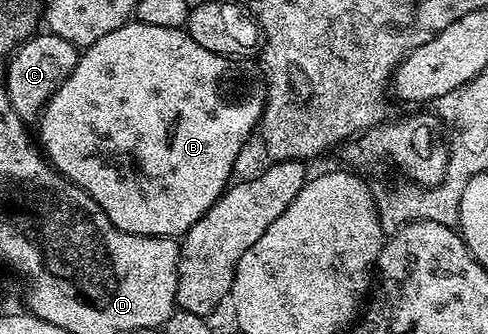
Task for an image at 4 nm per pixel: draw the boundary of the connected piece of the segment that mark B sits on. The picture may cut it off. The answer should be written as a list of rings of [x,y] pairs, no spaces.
[[[130,22],[119,26],[119,30],[111,30],[111,34],[103,34],[99,42],[84,49],[77,57],[75,70],[59,86],[59,90],[50,98],[48,106],[39,117],[41,136],[39,144],[48,161],[73,184],[77,184],[95,202],[99,202],[107,218],[119,230],[127,230],[136,236],[171,236],[184,237],[211,206],[225,193],[234,179],[233,167],[249,140],[249,135],[254,135],[258,127],[262,112],[257,104],[225,104],[221,100],[221,92],[217,92],[217,80],[221,80],[221,72],[225,72],[225,64],[221,64],[221,56],[211,50],[203,50],[195,38],[191,38],[185,28],[168,28],[167,26],[147,26],[140,22]]]

